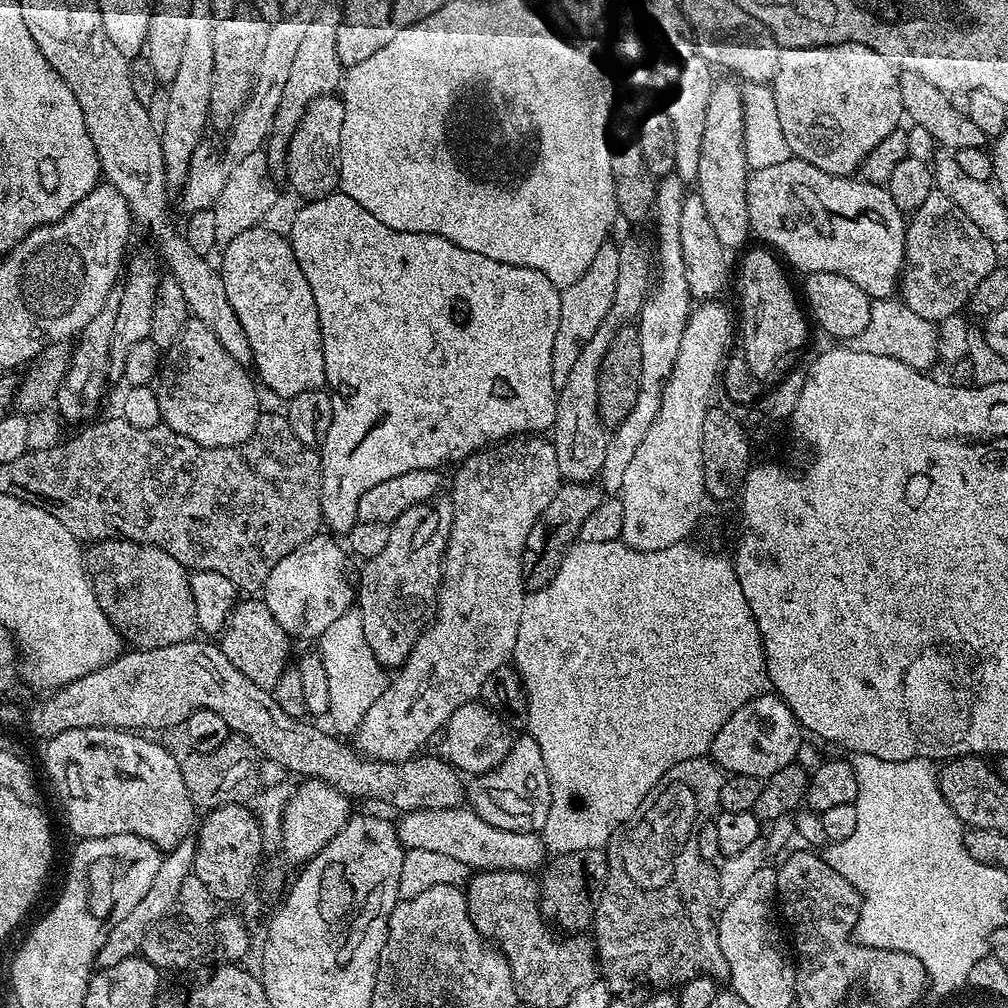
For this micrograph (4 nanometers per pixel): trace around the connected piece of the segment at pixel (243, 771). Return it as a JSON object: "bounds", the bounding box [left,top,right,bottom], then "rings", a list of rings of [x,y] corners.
{"bounds":[180,734,262,810],"rings":[[[229,734],[226,742],[218,746],[218,750],[189,751],[187,755],[188,757],[180,760],[182,782],[186,782],[186,790],[197,809],[211,810],[231,804],[247,805],[262,788],[260,780],[262,757],[245,736]]]}

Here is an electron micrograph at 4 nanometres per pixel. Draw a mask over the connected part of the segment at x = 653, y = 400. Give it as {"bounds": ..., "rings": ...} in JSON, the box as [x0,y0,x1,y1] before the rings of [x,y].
{"bounds":[599,174,694,494],"rings":[[[675,174],[661,177],[656,185],[654,283],[648,289],[648,296],[644,300],[644,305],[638,317],[640,341],[642,342],[642,378],[638,382],[638,399],[634,401],[634,407],[630,409],[630,414],[626,414],[623,422],[611,429],[608,437],[606,458],[602,461],[602,470],[599,474],[603,491],[608,494],[619,493],[622,486],[622,478],[626,478],[626,470],[629,469],[630,462],[633,461],[634,454],[637,452],[642,438],[646,438],[646,433],[649,432],[650,426],[654,426],[654,418],[658,418],[658,410],[662,406],[664,383],[670,378],[670,374],[674,370],[674,364],[678,358],[678,346],[682,346],[682,334],[686,330],[688,313],[694,307],[694,301],[686,282],[686,262],[682,262],[682,230],[680,229],[680,223],[682,222],[682,206],[686,199],[684,188],[686,188],[686,181]]]}

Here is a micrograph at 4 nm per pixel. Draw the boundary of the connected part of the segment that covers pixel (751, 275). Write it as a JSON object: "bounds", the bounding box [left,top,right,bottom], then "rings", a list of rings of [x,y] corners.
{"bounds":[738,247,809,382],"rings":[[[749,247],[743,253],[744,261],[740,264],[738,332],[739,335],[740,332],[744,335],[742,347],[746,362],[750,362],[750,370],[754,370],[754,378],[768,382],[775,374],[776,367],[803,346],[804,339],[808,336],[809,321],[798,299],[797,289],[796,292],[792,289],[792,284],[784,273],[785,265],[767,247],[756,247],[760,248]]]}

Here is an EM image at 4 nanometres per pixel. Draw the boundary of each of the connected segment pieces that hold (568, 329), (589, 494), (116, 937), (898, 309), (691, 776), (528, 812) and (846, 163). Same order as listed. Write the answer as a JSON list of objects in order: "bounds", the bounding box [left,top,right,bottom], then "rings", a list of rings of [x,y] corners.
[{"bounds":[550,246,618,386],"rings":[[[605,246],[598,250],[594,262],[568,288],[560,294],[560,317],[558,318],[558,334],[554,334],[554,354],[550,358],[550,370],[554,386],[566,386],[566,378],[574,367],[578,354],[582,354],[582,346],[590,342],[590,337],[598,326],[602,326],[602,318],[606,318],[606,310],[610,310],[610,302],[614,302],[614,286],[618,286],[618,254],[617,249]]]},{"bounds":[520,482,606,589],"rings":[[[596,482],[586,484],[561,483],[559,490],[550,498],[550,506],[542,510],[538,522],[530,530],[524,547],[524,559],[520,562],[520,574],[523,583],[529,589],[544,588],[558,574],[558,566],[562,566],[564,555],[577,543],[582,522],[602,501],[606,499],[601,485]]]},{"bounds":[95,835,196,969],"rings":[[[191,835],[182,842],[178,842],[178,846],[171,848],[161,859],[158,874],[154,874],[154,882],[150,885],[150,890],[146,890],[142,902],[138,902],[138,906],[134,906],[134,910],[130,910],[130,914],[126,914],[126,918],[122,918],[122,922],[118,922],[118,926],[114,926],[114,930],[110,930],[110,938],[106,938],[106,942],[102,942],[96,955],[95,967],[97,969],[114,966],[118,962],[124,961],[125,958],[130,958],[140,952],[142,942],[146,938],[146,930],[150,930],[150,926],[154,926],[154,922],[158,922],[158,918],[162,918],[162,914],[166,914],[166,910],[170,910],[174,898],[178,898],[178,889],[192,872],[195,854],[196,840]]]},{"bounds":[848,298,938,371],"rings":[[[896,298],[875,300],[871,306],[870,323],[866,330],[848,342],[848,346],[860,353],[894,357],[916,371],[927,371],[938,352],[938,330],[933,321],[919,317]]]},{"bounds":[591,756,728,990],"rings":[[[695,756],[686,762],[678,762],[678,766],[666,770],[666,774],[662,774],[660,781],[646,794],[646,798],[642,798],[638,810],[634,810],[631,818],[624,821],[617,828],[616,833],[609,838],[606,845],[608,854],[606,875],[602,881],[600,898],[596,905],[596,916],[592,920],[591,931],[596,932],[596,936],[594,935],[594,951],[599,975],[613,989],[627,989],[624,987],[627,984],[634,983],[635,980],[640,984],[653,984],[656,990],[668,990],[671,989],[668,988],[671,984],[679,986],[690,982],[690,978],[698,978],[699,976],[711,976],[717,982],[727,981],[728,967],[726,966],[726,957],[722,954],[722,946],[718,942],[717,917],[714,915],[718,908],[716,900],[718,901],[720,896],[720,887],[716,877],[717,869],[714,867],[713,861],[704,860],[702,854],[698,854],[698,830],[703,824],[709,823],[713,819],[714,813],[720,808],[720,795],[722,794],[722,782],[725,775],[724,769],[708,756]]]},{"bounds":[466,734,552,832],"rings":[[[527,734],[517,735],[510,754],[497,768],[484,776],[477,776],[467,785],[466,800],[473,812],[498,830],[514,832],[540,832],[552,805],[552,783],[542,762],[538,742]]]},{"bounds":[770,44,906,176],"rings":[[[814,44],[810,48],[783,49],[776,78],[770,87],[774,106],[778,106],[782,135],[793,157],[835,176],[859,173],[865,158],[882,138],[886,138],[886,134],[901,127],[906,116],[897,69],[882,54],[861,44]]]}]

